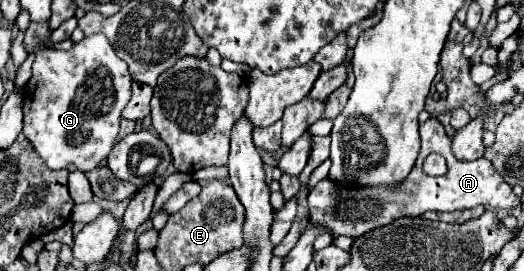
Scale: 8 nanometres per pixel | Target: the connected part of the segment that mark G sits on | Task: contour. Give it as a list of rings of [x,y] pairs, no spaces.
[[[104,34],[86,36],[70,50],[38,50],[26,88],[22,92],[22,132],[48,168],[60,170],[74,162],[80,172],[86,172],[96,168],[116,146],[122,110],[132,96],[132,76]]]

